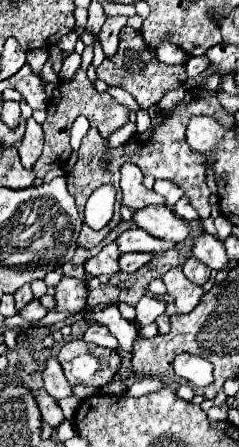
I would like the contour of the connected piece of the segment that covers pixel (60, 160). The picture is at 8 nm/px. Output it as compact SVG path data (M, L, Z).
M78 70L76 76L72 80L62 80L60 82L60 96L58 98L50 98L48 100L48 118L42 124L44 130L44 150L42 156L38 158L38 162L34 164L34 174L38 178L44 178L44 174L57 164L61 166L66 164L70 158L73 149L70 144L70 129L72 120L78 118L80 114L86 116L90 120L90 126L98 128L102 138L108 138L112 132L116 132L118 128L122 128L128 122L128 108L124 108L122 104L118 104L108 92L98 92L92 82L88 80L84 70Z

